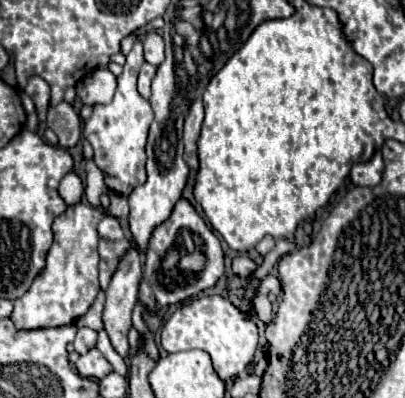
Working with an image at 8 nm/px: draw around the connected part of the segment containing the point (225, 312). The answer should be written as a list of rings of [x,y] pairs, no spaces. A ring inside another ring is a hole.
[[[200,296],[178,308],[162,328],[162,346],[166,352],[180,352],[188,348],[206,350],[212,358],[214,372],[220,380],[232,380],[252,362],[258,348],[258,328],[244,320],[244,314],[222,296]]]

